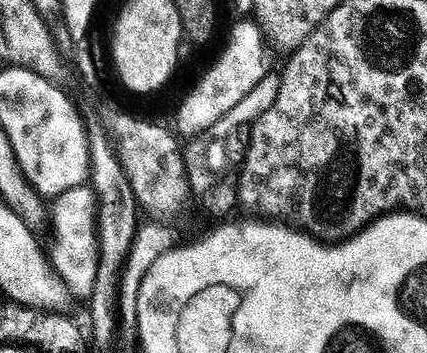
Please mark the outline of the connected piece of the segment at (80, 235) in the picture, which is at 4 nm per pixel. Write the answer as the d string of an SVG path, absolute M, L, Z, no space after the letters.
M82 186L67 190L56 197L53 204L53 260L52 271L61 275L73 296L89 298L99 274L103 251L98 241L98 204L92 187Z

